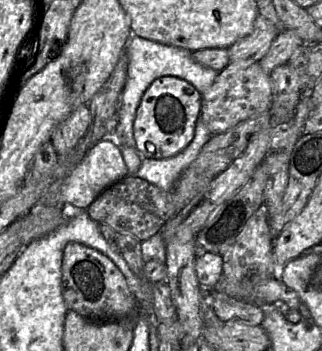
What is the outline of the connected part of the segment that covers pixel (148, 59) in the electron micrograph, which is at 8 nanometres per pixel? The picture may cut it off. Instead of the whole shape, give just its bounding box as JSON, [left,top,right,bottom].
[108,35,219,148]

